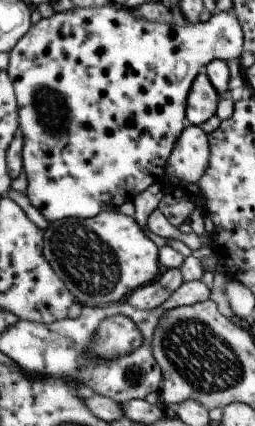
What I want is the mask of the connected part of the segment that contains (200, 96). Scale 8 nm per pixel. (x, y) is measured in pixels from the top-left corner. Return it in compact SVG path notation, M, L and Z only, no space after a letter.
M204 72L199 73L192 81L186 98L186 123L201 126L216 115L219 101L209 77Z

